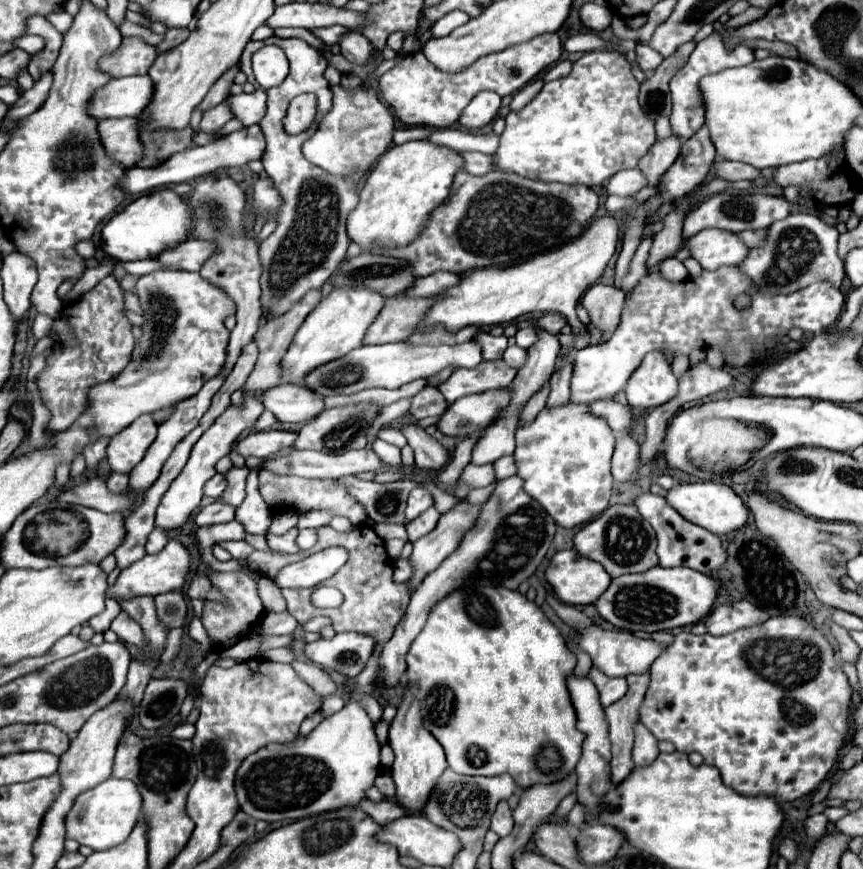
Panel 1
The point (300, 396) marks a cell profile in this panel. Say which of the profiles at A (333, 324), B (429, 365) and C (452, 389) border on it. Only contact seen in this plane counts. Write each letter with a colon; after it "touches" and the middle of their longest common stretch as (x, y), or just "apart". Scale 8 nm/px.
A: touches (292, 383)
B: touches (312, 390)
C: apart

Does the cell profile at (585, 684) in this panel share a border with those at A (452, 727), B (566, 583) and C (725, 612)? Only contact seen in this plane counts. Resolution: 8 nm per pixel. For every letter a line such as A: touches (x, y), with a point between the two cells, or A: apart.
A: touches (576, 719)
B: apart
C: apart

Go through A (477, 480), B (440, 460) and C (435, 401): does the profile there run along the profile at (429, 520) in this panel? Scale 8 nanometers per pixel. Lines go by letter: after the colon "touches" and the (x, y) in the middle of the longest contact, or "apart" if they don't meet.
A: apart
B: apart
C: apart

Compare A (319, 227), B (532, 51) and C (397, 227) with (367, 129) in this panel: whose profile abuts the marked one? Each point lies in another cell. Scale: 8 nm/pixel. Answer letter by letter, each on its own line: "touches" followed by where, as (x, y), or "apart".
A: touches (310, 137)
B: touches (388, 105)
C: touches (374, 164)

